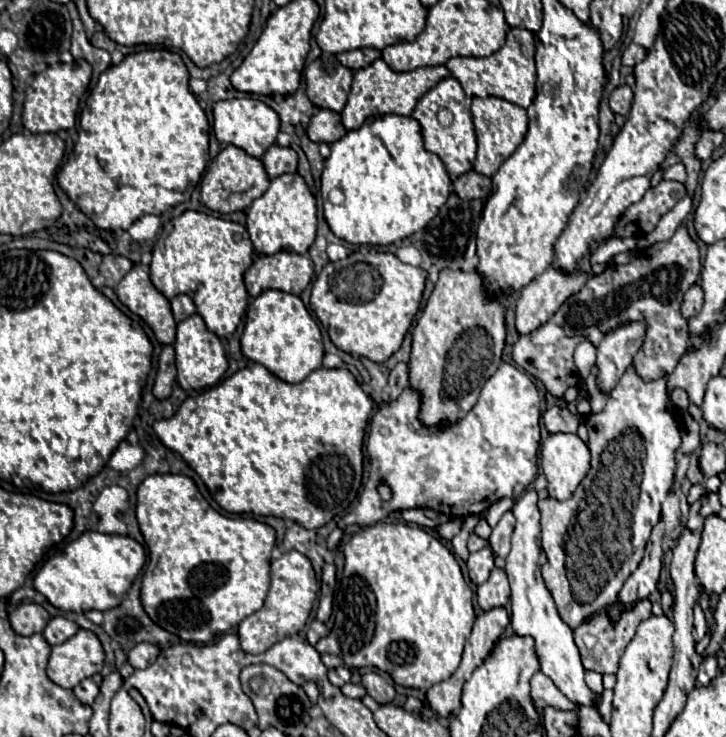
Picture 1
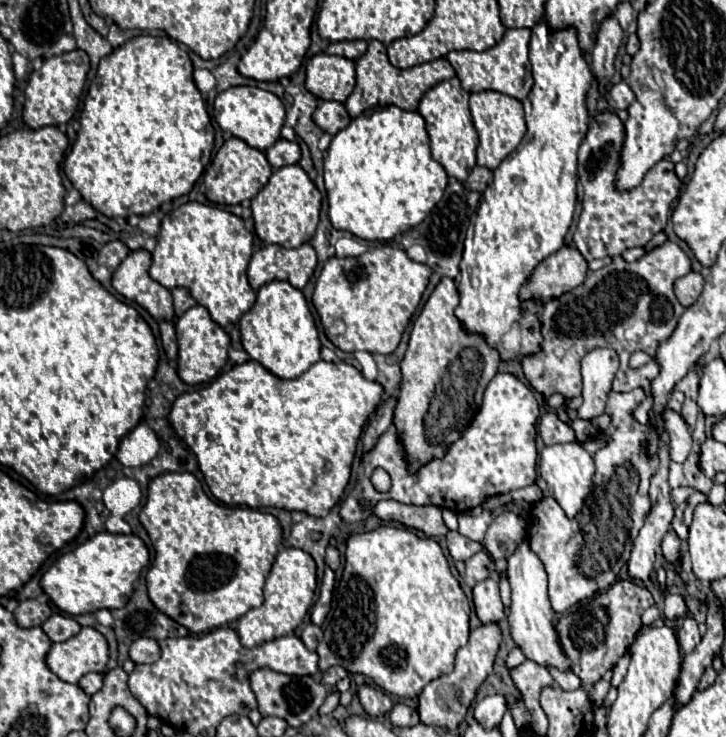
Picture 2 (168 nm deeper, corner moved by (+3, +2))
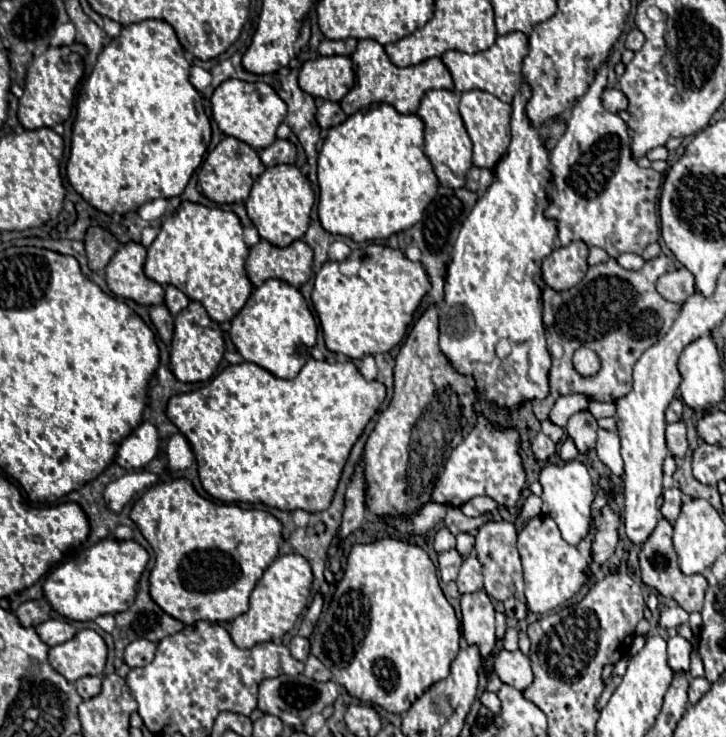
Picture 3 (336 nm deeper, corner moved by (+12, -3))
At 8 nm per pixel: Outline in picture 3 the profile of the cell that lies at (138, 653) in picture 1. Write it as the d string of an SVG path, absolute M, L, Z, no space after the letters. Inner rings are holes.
M132 641L124 651L124 661L128 667L144 667L154 659L156 645L152 641Z

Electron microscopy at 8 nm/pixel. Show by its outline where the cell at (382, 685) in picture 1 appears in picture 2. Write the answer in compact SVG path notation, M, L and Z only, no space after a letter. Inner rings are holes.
M367 684L361 686L357 696L359 696L359 702L361 702L363 710L371 718L383 718L393 708L393 702L389 700L389 696L375 686L367 686Z

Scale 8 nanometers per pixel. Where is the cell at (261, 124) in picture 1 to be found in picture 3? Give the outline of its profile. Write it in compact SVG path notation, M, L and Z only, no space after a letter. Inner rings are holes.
M238 79L224 81L212 95L212 117L224 135L236 137L250 147L264 149L276 139L276 129L286 117L286 105L266 83L244 83Z

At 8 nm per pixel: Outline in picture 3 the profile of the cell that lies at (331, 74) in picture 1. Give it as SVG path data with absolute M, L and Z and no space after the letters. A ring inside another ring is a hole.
M342 55L310 59L300 69L298 85L316 99L340 101L354 85L352 61Z

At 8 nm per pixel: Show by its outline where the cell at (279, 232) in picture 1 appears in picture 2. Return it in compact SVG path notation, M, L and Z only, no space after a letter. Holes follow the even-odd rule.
M299 164L273 170L269 182L251 200L255 232L267 244L279 244L283 248L297 248L309 242L315 234L321 210L321 192L309 180L307 172Z

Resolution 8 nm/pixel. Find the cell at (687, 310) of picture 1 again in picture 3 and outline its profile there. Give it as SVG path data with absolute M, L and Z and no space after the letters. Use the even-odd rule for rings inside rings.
M676 269L674 273L666 273L656 283L658 293L672 303L684 303L692 293L696 293L694 275L688 269Z

